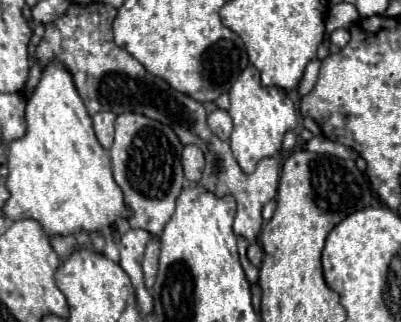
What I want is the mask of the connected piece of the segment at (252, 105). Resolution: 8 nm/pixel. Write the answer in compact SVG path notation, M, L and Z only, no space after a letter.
M248 66L230 90L230 108L228 114L234 120L234 130L230 136L232 152L236 162L244 172L252 172L256 162L268 156L276 156L282 146L282 138L288 130L294 130L298 124L296 108L286 90L276 86L262 86L260 72L254 66Z

